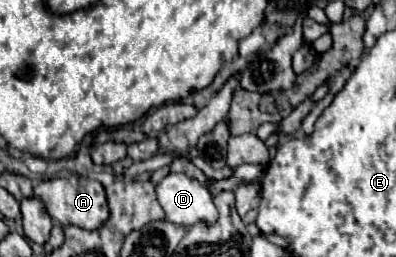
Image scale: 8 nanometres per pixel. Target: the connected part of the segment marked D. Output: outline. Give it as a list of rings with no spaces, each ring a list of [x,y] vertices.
[[[169,173],[157,183],[157,199],[165,211],[167,221],[191,227],[199,221],[213,225],[219,217],[211,193],[185,173]]]

